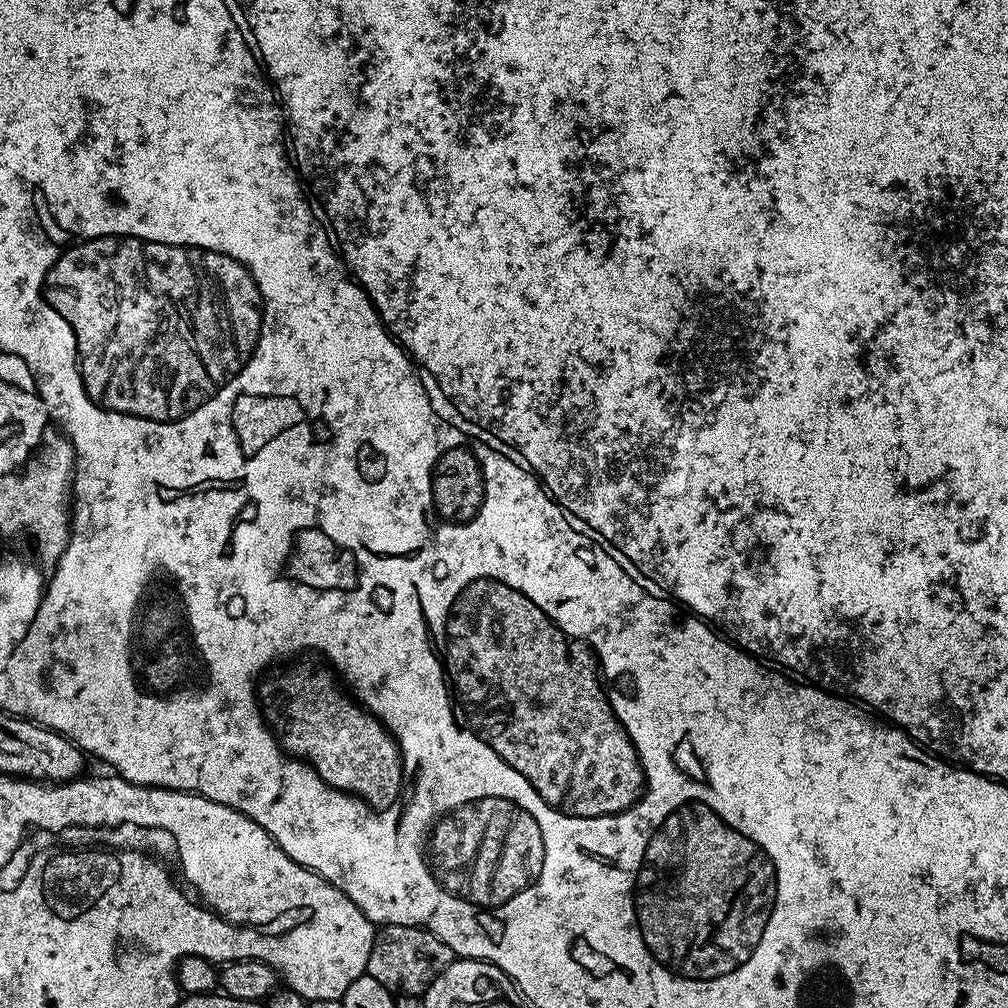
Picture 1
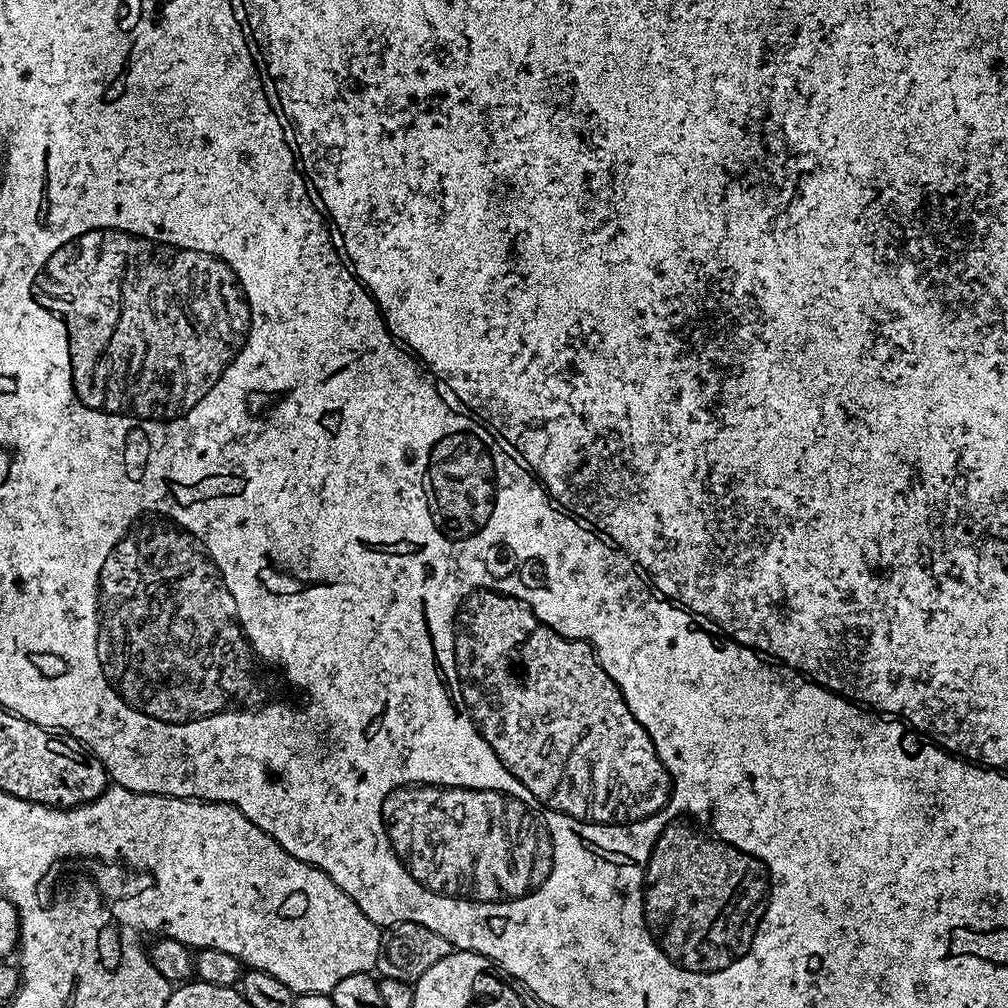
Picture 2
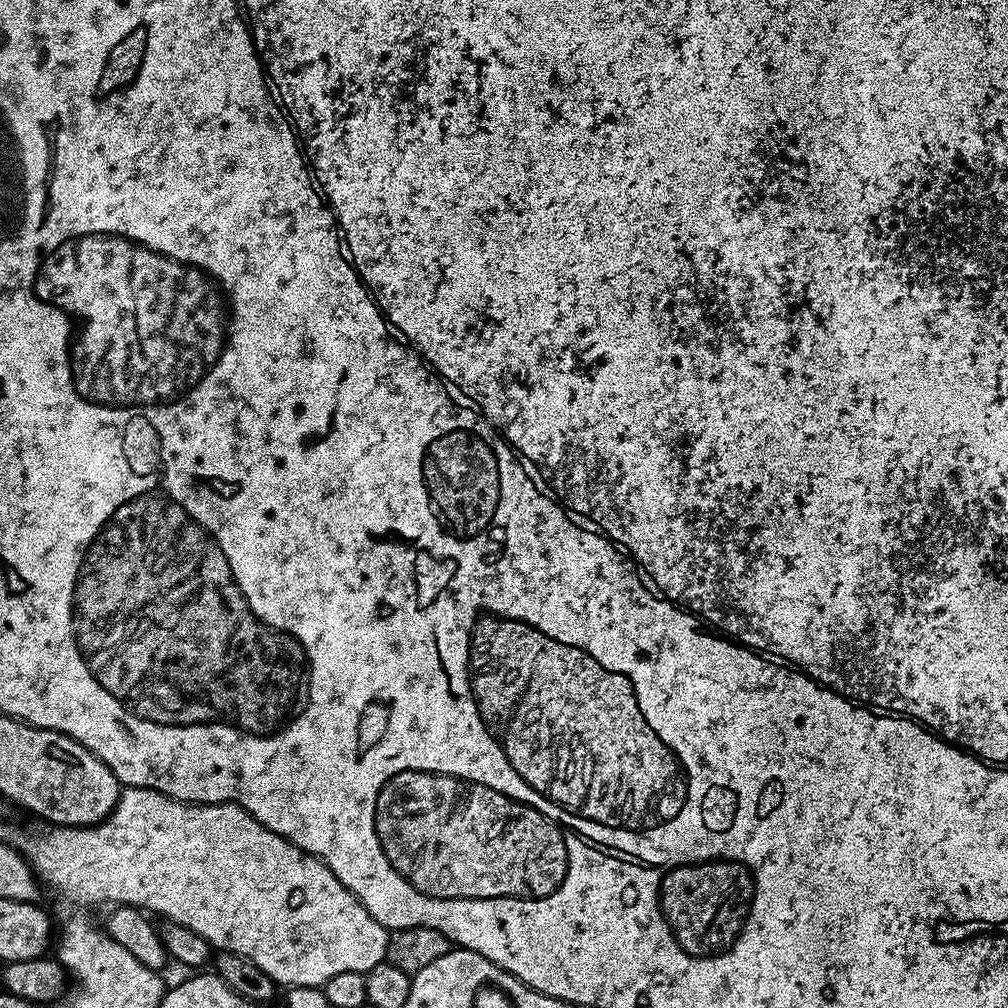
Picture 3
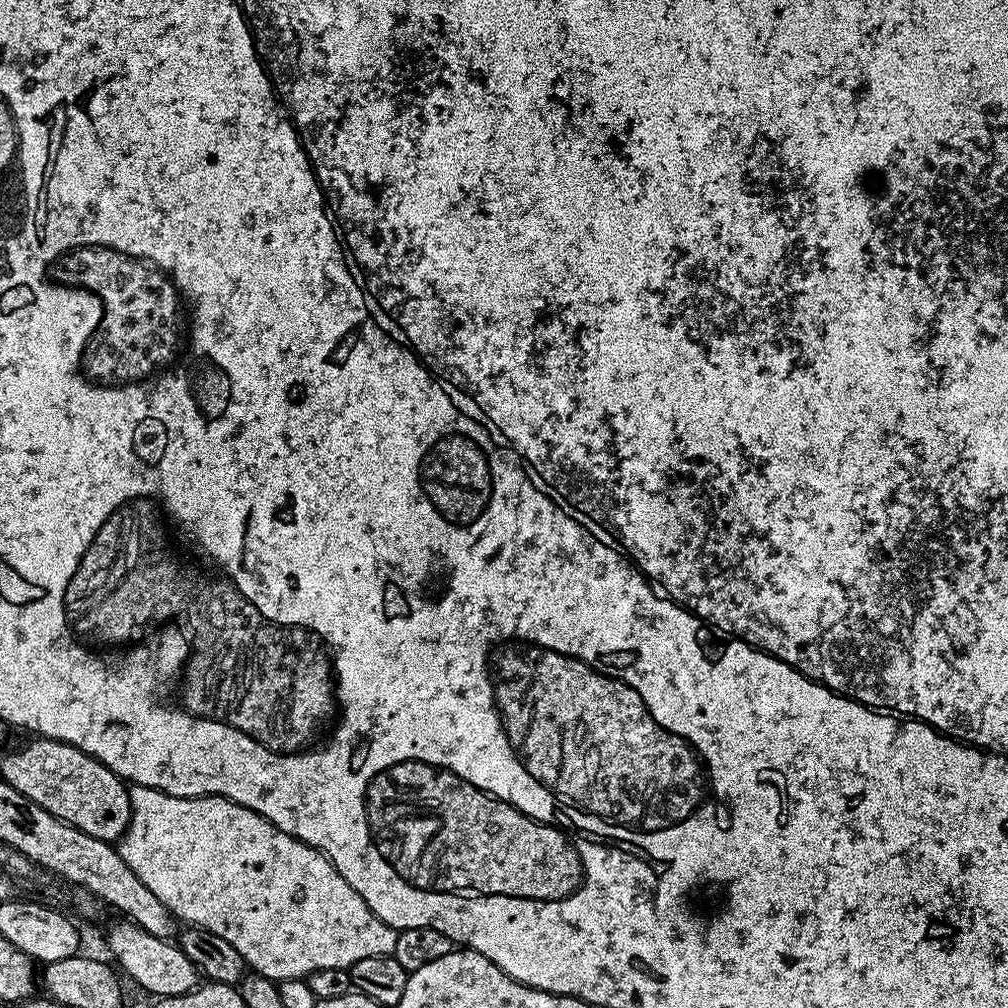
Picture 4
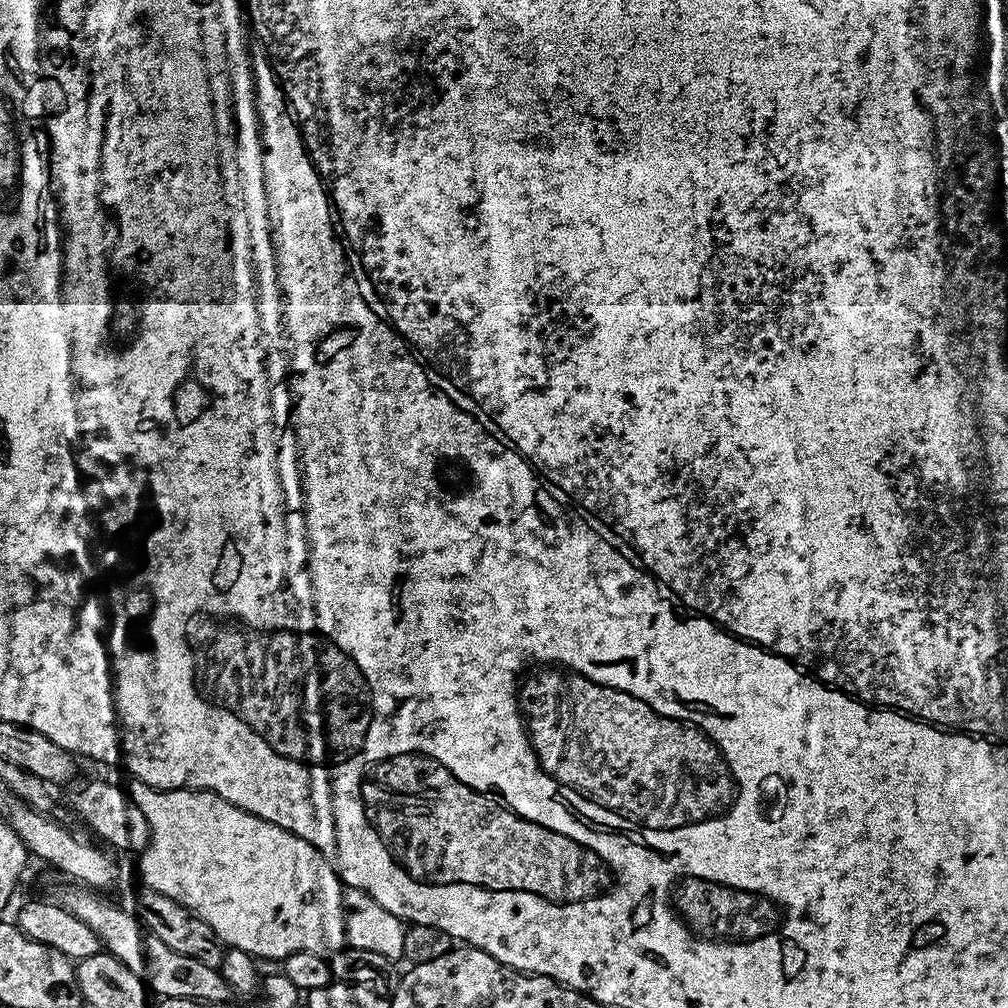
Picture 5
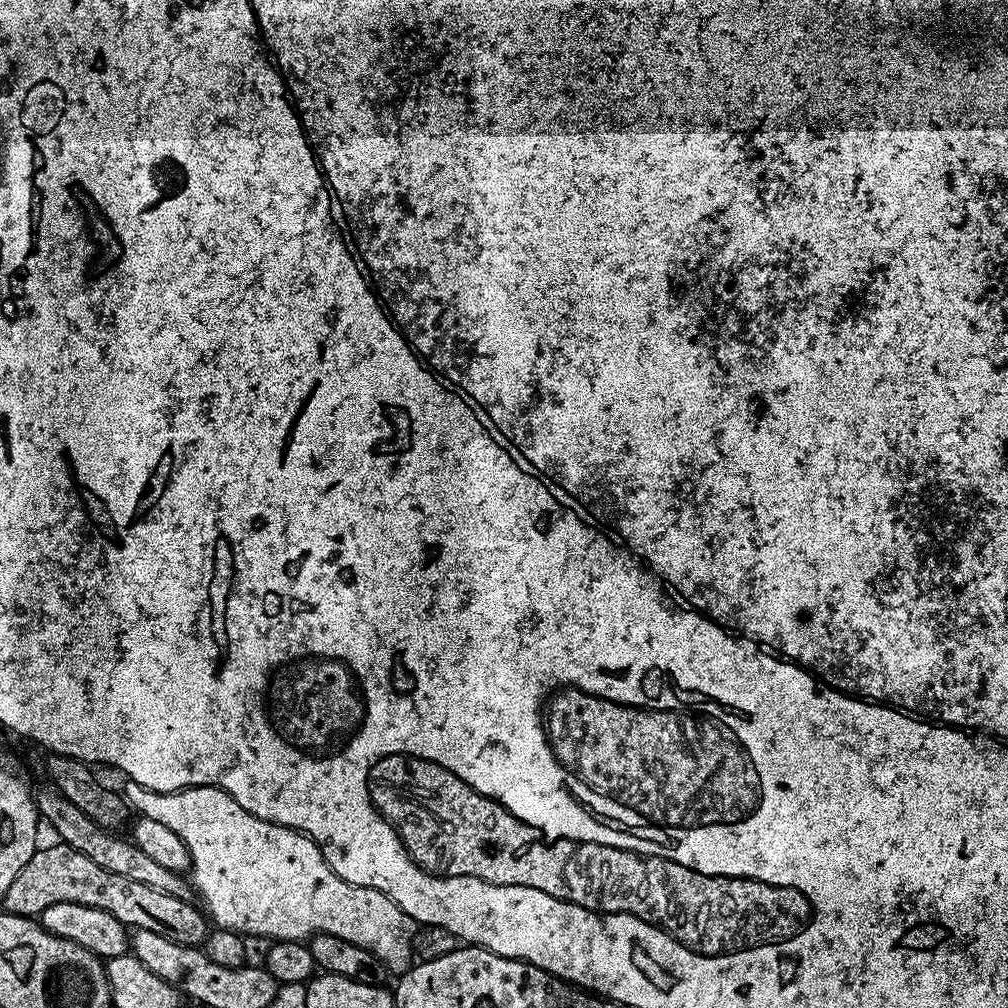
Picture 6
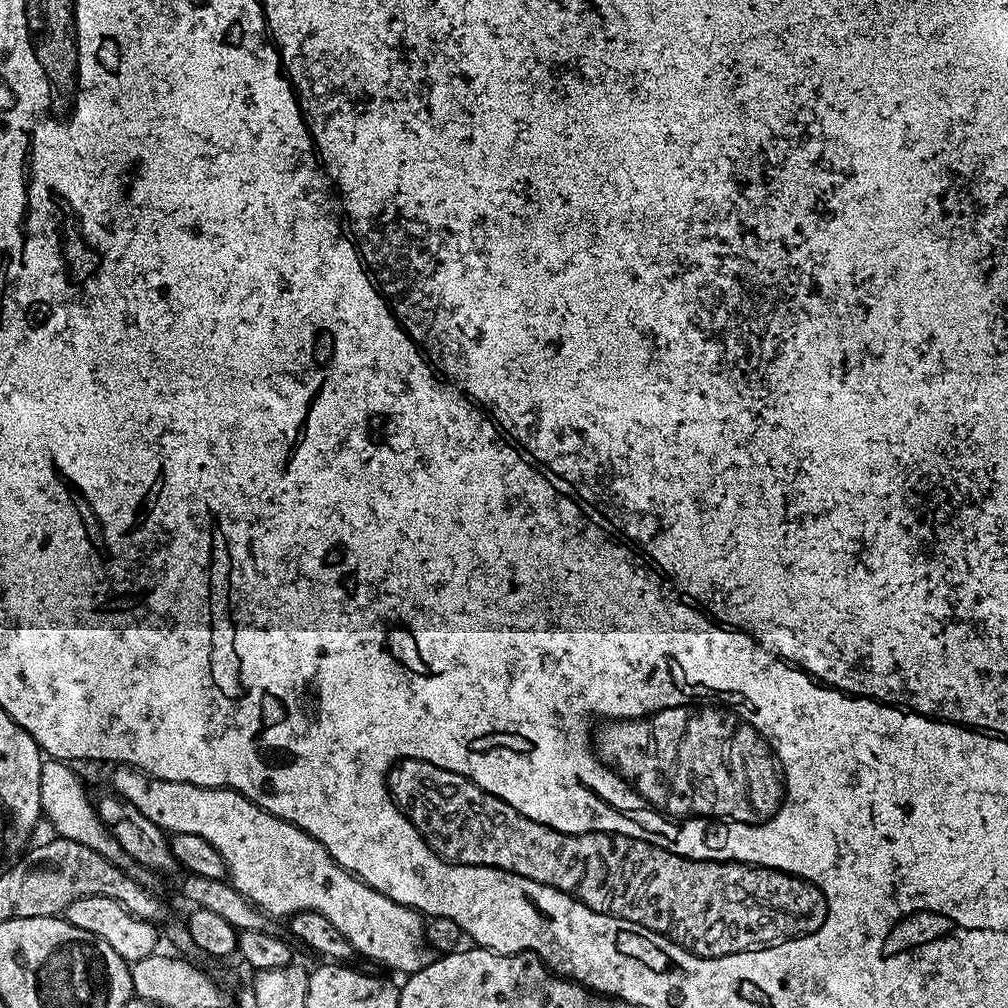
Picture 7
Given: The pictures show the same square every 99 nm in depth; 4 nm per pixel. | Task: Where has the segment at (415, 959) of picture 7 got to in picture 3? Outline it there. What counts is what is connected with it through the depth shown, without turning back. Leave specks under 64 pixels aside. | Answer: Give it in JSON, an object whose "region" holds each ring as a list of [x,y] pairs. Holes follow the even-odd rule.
{"region":[[[125,787],[120,793],[118,802],[114,806],[114,810],[101,822],[101,824],[94,824],[91,828],[62,828],[59,826],[45,827],[45,832],[16,832],[10,837],[11,843],[15,847],[19,848],[24,853],[27,861],[32,866],[32,871],[36,873],[41,885],[45,889],[48,888],[52,892],[57,892],[64,900],[69,900],[72,904],[108,904],[107,906],[131,906],[143,910],[145,913],[152,914],[151,912],[157,912],[160,916],[165,916],[165,921],[173,924],[181,924],[186,926],[190,930],[194,930],[194,934],[202,934],[202,938],[206,938],[206,942],[211,944],[213,949],[227,950],[230,952],[236,952],[239,956],[245,956],[250,962],[254,962],[258,966],[258,970],[262,970],[269,976],[272,983],[277,986],[287,986],[288,988],[297,988],[298,986],[314,986],[315,988],[321,987],[327,984],[330,978],[334,978],[334,974],[346,974],[347,972],[362,972],[367,974],[372,968],[376,968],[382,963],[385,963],[388,954],[388,938],[390,935],[389,929],[384,925],[379,924],[376,919],[371,916],[366,910],[366,906],[359,900],[359,898],[350,891],[346,885],[344,885],[340,879],[335,876],[328,869],[328,865],[317,860],[315,856],[312,856],[309,852],[303,852],[303,850],[297,844],[291,844],[286,838],[282,838],[278,834],[274,834],[266,826],[262,826],[258,821],[252,817],[252,815],[246,811],[245,808],[240,807],[239,803],[229,802],[226,804],[189,804],[183,800],[173,800],[171,796],[164,796],[161,792],[156,792],[152,788],[130,788]]]}

